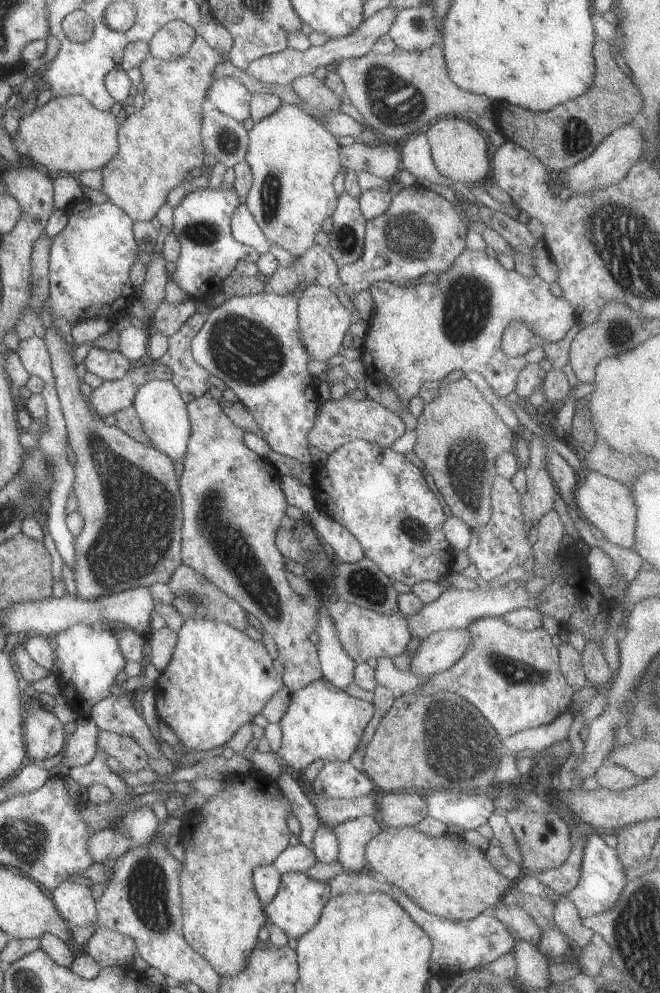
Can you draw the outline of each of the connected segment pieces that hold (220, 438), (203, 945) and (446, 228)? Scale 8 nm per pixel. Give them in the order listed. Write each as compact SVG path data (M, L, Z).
M208 393L202 395L200 398L194 399L187 404L189 419L191 420L191 433L187 444L187 451L184 457L184 471L179 479L179 489L182 497L182 512L183 512L183 525L181 528L182 546L181 546L181 561L184 565L191 566L198 574L206 577L210 582L213 582L222 592L225 592L230 598L233 598L242 608L252 614L260 624L264 626L265 634L270 634L274 639L274 644L278 647L280 664L284 666L284 671L281 674L285 685L291 692L294 690L305 687L308 683L322 678L322 673L319 667L319 658L317 653L317 646L314 645L309 639L310 633L315 632L317 627L317 596L316 593L301 599L292 590L290 583L287 579L289 565L278 550L275 534L278 530L282 517L286 515L287 500L282 492L280 483L282 475L278 469L265 457L260 457L257 453L248 449L244 444L243 433L244 431L236 426L230 418L227 417L225 412L221 409L220 404L212 398Z
M249 774L239 779L228 778L226 782L225 789L219 795L207 798L206 804L198 810L200 811L198 812L198 816L187 818L182 824L180 842L185 847L186 862L183 864L183 869L181 870L180 892L182 898L181 907L183 910L183 933L186 942L200 956L203 956L221 977L232 977L245 968L245 961L249 957L249 954L252 954L252 951L258 944L262 944L258 939L258 932L262 930L262 926L268 925L268 918L263 911L264 904L259 899L253 883L253 870L258 865L269 865L273 863L276 857L289 847L288 840L291 832L288 829L288 825L286 825L286 818L288 818L289 814L292 814L292 805L280 788L271 786L268 783L258 782L258 780L251 778Z
M414 184L412 186L405 187L405 189L392 197L392 202L388 207L388 210L383 215L377 216L376 218L370 219L365 224L365 241L363 244L363 251L361 257L350 265L342 265L339 267L339 277L343 282L343 287L348 292L360 292L361 290L366 290L370 288L375 282L378 281L388 281L390 283L398 284L404 286L405 282L412 279L413 282L420 276L426 274L427 272L433 272L434 274L440 274L444 271L447 271L455 261L455 258L462 254L466 249L466 235L469 228L460 217L460 214L456 211L454 204L450 201L442 198L440 195L423 188L420 184Z

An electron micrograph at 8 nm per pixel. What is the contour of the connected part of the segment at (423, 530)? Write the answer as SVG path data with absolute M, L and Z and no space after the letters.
M354 439L332 451L326 466L315 466L314 472L312 489L316 493L319 508L348 529L362 546L365 556L375 562L392 581L400 580L413 587L421 582L438 583L452 573L455 553L443 531L447 517L440 496L428 487L422 471L403 454Z

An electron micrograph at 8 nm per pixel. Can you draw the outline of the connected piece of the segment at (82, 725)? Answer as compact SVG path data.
M80 718L68 730L64 757L58 765L66 770L87 765L99 751L97 736L99 728L91 718Z

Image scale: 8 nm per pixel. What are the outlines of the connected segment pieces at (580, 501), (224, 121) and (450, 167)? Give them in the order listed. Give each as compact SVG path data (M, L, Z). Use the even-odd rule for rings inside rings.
M584 468L578 477L575 501L583 519L591 526L598 527L606 540L625 549L633 548L637 529L637 508L630 487L599 472Z
M218 109L203 113L201 133L205 152L215 156L227 168L245 160L249 132L235 118Z
M456 117L437 119L429 126L424 135L428 139L435 167L442 176L466 186L482 184L490 174L490 156L488 142L480 131L476 124Z

